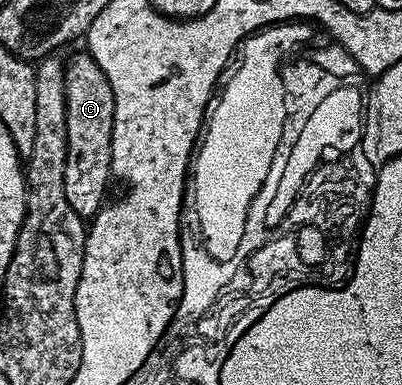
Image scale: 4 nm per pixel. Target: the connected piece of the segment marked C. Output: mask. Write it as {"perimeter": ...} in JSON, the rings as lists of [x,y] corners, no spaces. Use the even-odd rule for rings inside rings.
{"perimeter":[[[86,53],[75,55],[66,60],[63,72],[65,73],[65,125],[67,126],[67,160],[65,161],[65,197],[77,213],[85,221],[90,221],[103,210],[107,195],[107,182],[112,182],[111,134],[113,133],[113,89],[109,89],[109,81],[105,73],[101,73],[101,65],[93,61],[93,57]]]}

